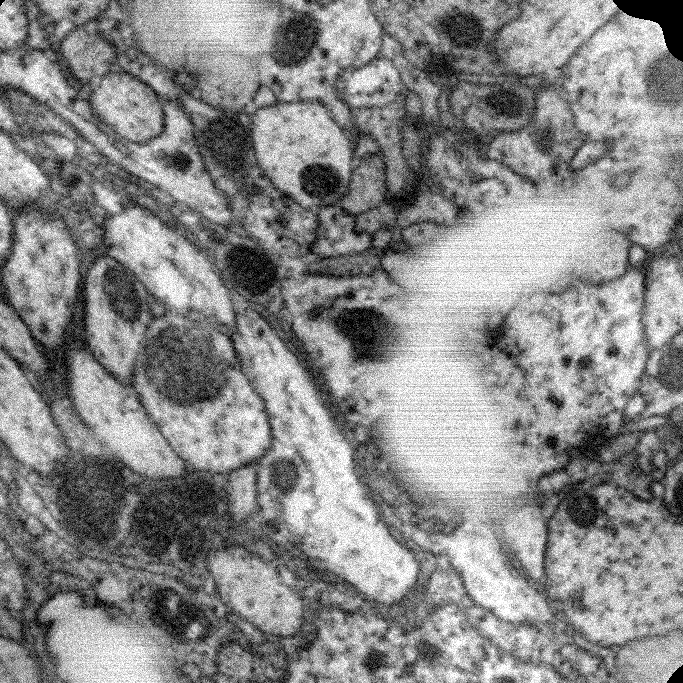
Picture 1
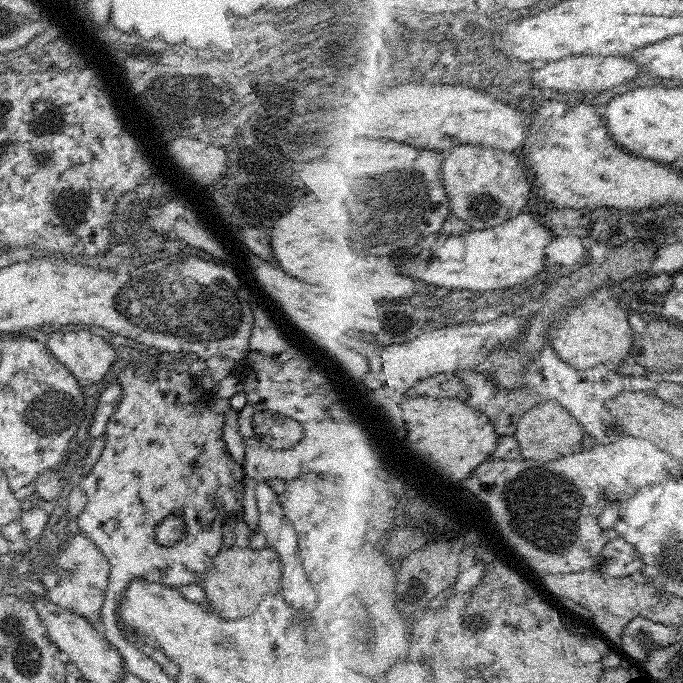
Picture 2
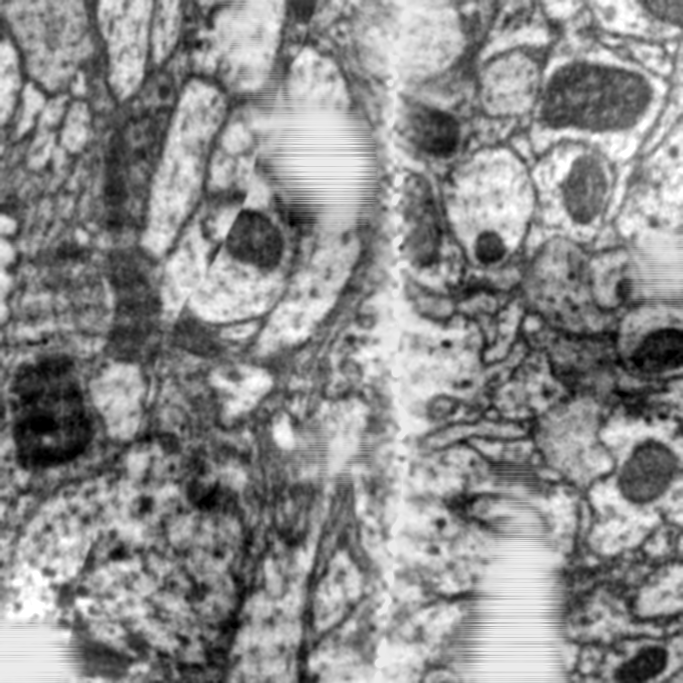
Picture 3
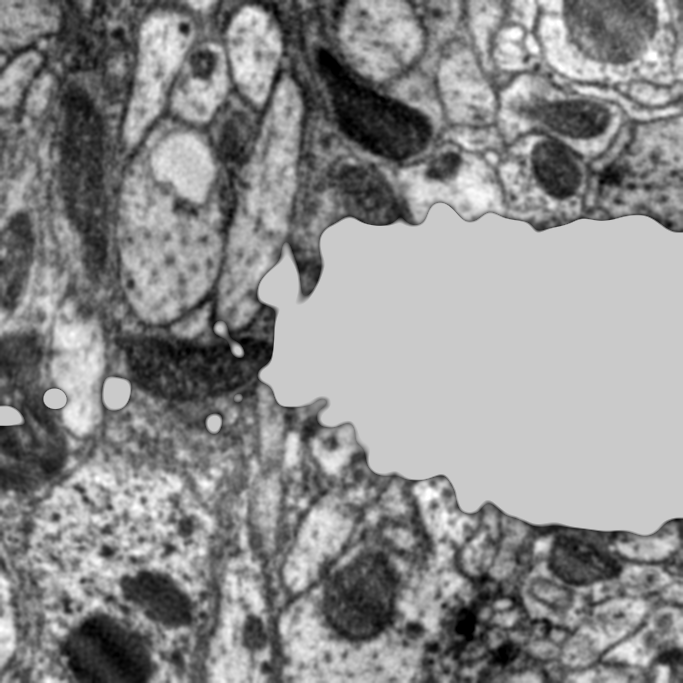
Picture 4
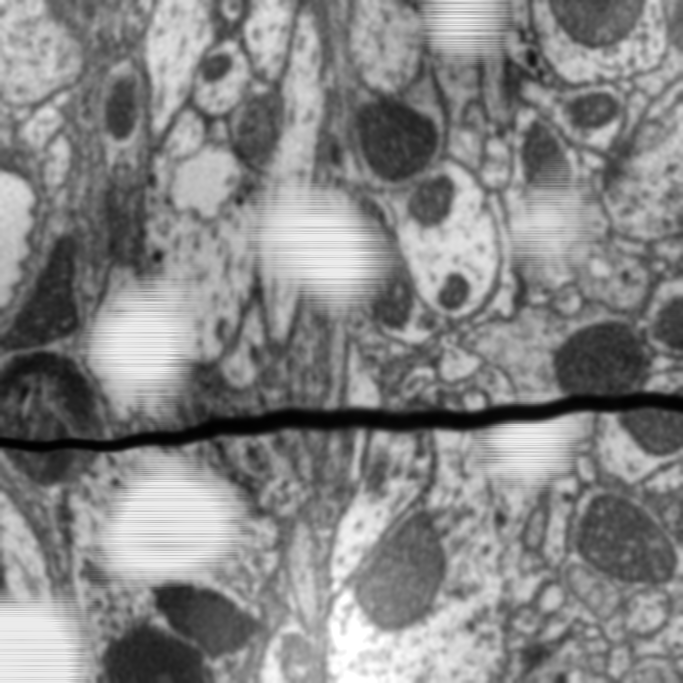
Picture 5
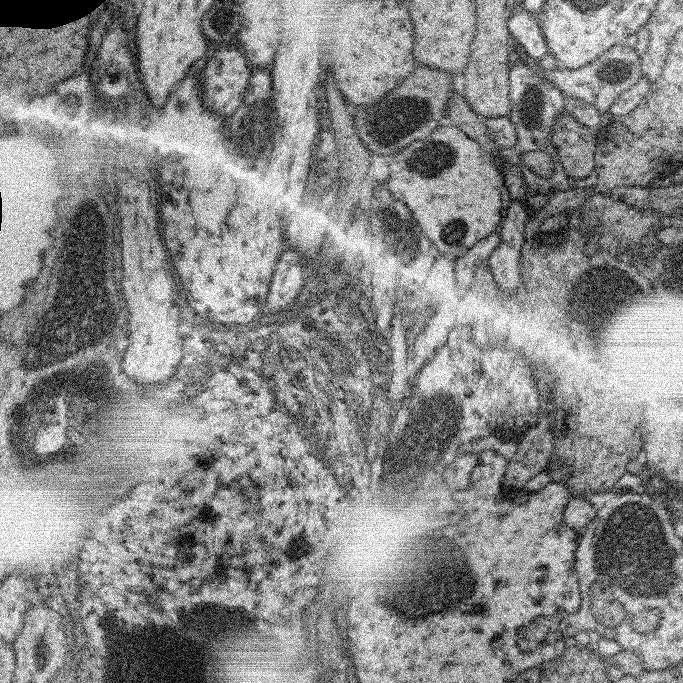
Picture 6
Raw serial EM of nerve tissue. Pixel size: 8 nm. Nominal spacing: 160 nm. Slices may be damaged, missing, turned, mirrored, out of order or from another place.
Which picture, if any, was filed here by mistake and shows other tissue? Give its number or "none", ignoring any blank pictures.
none

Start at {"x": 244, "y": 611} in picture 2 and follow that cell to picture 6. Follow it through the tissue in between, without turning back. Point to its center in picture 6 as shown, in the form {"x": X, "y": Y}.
{"x": 578, "y": 323}

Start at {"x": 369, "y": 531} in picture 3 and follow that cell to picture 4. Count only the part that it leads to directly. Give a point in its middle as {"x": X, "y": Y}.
{"x": 339, "y": 438}

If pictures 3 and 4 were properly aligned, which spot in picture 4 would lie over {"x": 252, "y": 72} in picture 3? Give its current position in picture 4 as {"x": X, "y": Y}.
{"x": 202, "y": 28}

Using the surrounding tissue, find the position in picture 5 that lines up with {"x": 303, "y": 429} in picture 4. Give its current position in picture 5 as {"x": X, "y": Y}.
{"x": 343, "y": 444}

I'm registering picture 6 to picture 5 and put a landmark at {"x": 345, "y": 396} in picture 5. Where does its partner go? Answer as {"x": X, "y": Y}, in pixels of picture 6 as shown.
{"x": 374, "y": 343}

